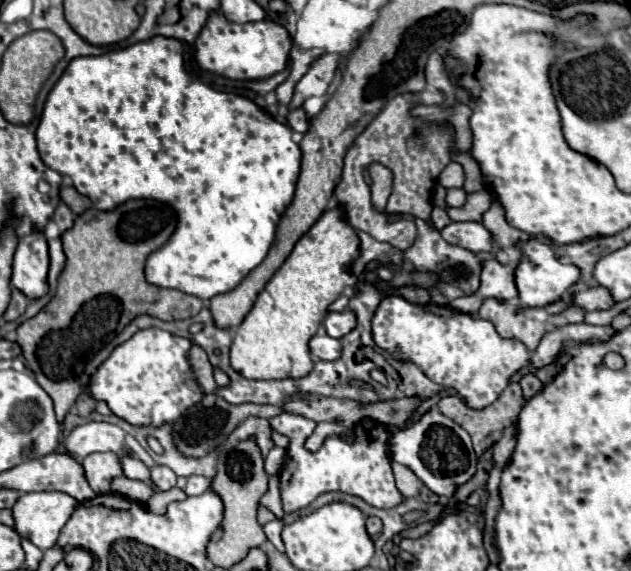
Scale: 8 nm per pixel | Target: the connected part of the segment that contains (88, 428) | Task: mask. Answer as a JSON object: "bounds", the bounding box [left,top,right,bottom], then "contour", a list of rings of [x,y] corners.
{"bounds":[64,422,128,460],"contour":[[[88,422],[74,428],[72,434],[64,438],[64,446],[80,460],[92,452],[114,452],[122,460],[128,450],[124,432],[108,422]]]}

